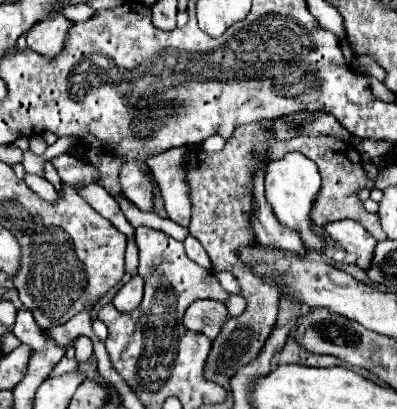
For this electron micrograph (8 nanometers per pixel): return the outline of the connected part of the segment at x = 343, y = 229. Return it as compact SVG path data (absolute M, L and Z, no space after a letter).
M344 219L344 221L336 221L336 223L328 223L326 233L338 241L340 247L344 247L348 253L356 255L356 265L358 267L370 267L372 263L372 251L376 249L376 239L372 239L372 235L368 235L368 231L352 219Z

